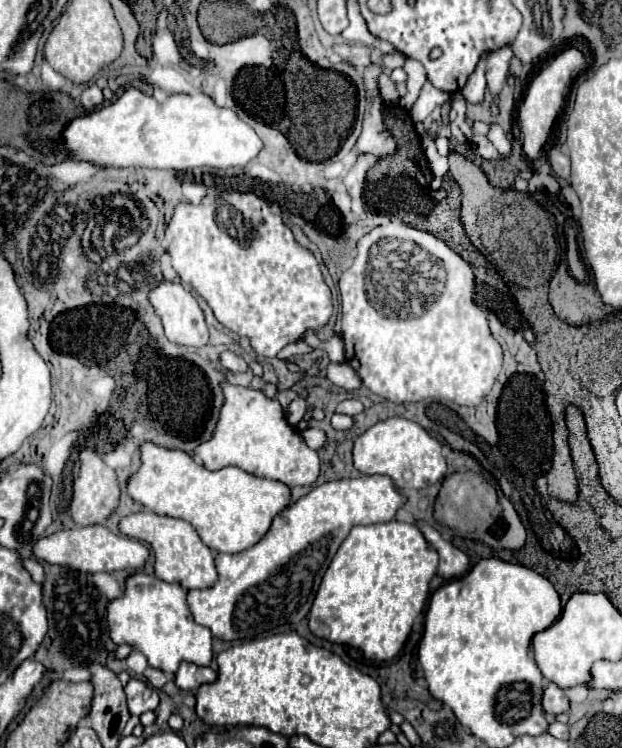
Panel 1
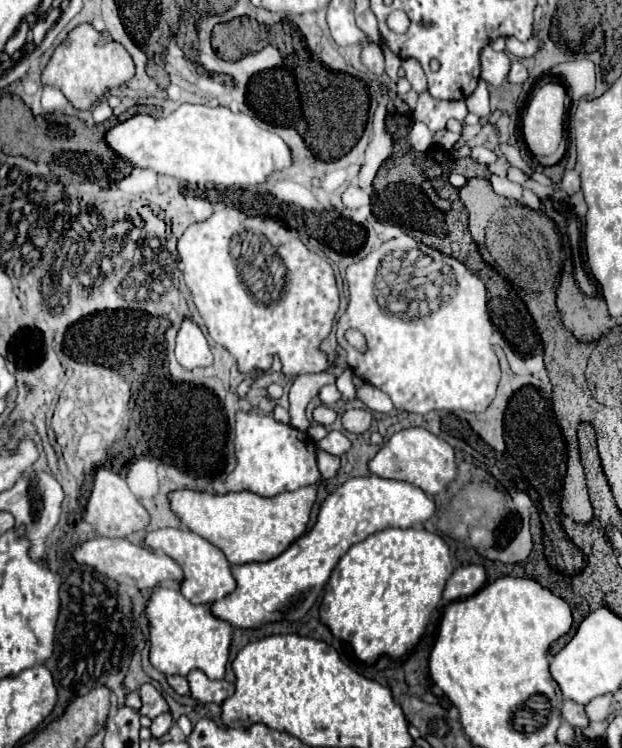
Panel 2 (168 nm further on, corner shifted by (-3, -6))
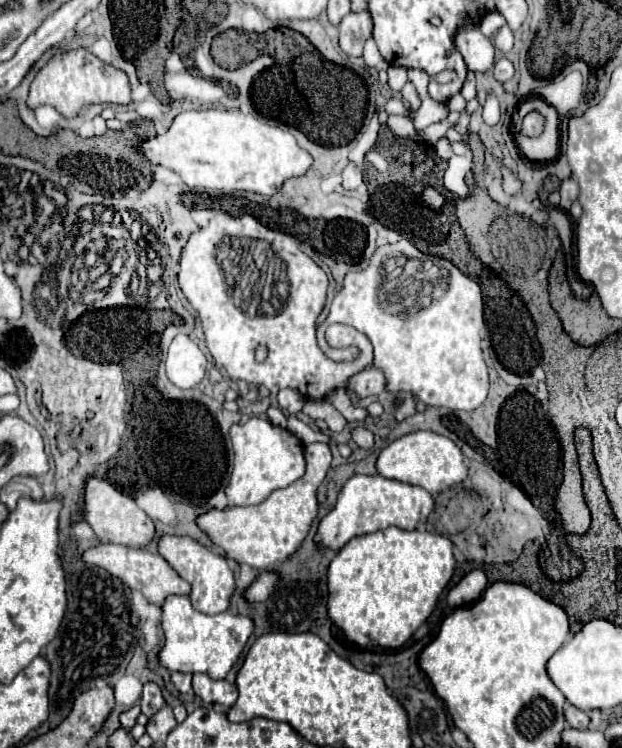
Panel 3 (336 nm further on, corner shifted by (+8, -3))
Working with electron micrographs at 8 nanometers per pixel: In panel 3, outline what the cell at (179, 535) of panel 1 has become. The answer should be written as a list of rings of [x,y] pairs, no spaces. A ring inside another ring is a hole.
[[[162,535],[158,539],[158,553],[174,567],[174,571],[186,579],[192,587],[188,599],[192,603],[194,609],[208,613],[208,615],[216,615],[228,609],[230,605],[230,597],[236,591],[236,583],[234,583],[234,575],[228,567],[228,561],[224,555],[214,553],[210,547],[190,539],[190,537],[182,537],[182,535]]]

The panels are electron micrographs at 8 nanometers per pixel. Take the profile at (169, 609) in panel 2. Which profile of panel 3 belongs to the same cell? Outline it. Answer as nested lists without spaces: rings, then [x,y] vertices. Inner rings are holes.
[[[170,595],[162,605],[162,629],[164,645],[158,649],[158,661],[162,667],[168,671],[206,673],[212,679],[224,679],[242,653],[254,625],[252,619],[244,615],[200,613],[190,605],[188,597]]]

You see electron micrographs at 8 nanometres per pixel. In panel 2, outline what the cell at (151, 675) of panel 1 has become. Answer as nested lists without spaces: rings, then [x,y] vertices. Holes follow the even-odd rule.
[[[169,676],[167,682],[171,684],[171,688],[173,688],[177,694],[189,696],[189,684],[187,684],[187,678],[185,678],[185,676]]]

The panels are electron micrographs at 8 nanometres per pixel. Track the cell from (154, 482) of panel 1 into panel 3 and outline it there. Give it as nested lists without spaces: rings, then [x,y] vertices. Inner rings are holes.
[[[308,443],[304,445],[304,459],[308,459],[308,469],[304,477],[284,489],[276,489],[260,505],[210,509],[196,517],[196,525],[210,537],[214,547],[222,549],[226,559],[246,563],[252,569],[262,571],[270,569],[274,563],[284,561],[300,547],[318,513],[316,489],[330,469],[332,453],[326,443]]]

